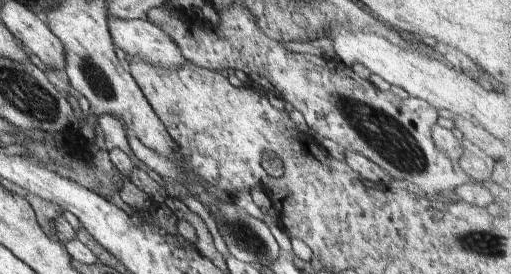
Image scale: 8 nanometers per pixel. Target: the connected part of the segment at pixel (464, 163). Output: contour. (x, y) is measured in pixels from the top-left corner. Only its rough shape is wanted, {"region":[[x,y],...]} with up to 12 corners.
{"region":[[463,139],[457,165],[475,183],[486,182],[495,160]]}

